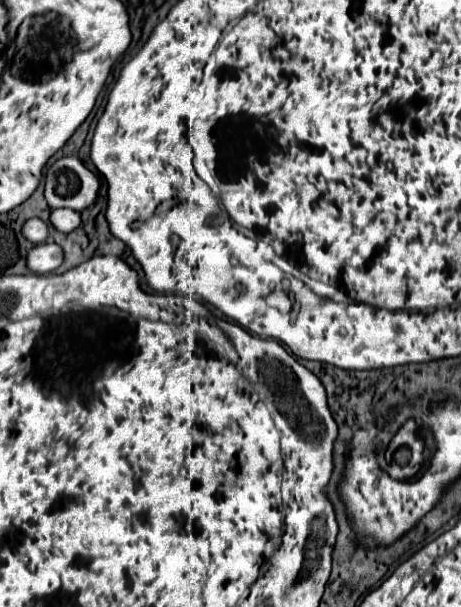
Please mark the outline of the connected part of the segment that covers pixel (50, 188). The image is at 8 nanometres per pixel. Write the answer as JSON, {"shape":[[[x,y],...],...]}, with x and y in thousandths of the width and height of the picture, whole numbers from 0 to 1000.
{"shape":[[[165,255],[117,265],[95,295],[95,325],[108,341],[148,341],[178,348],[195,341],[213,321],[217,301]]]}

